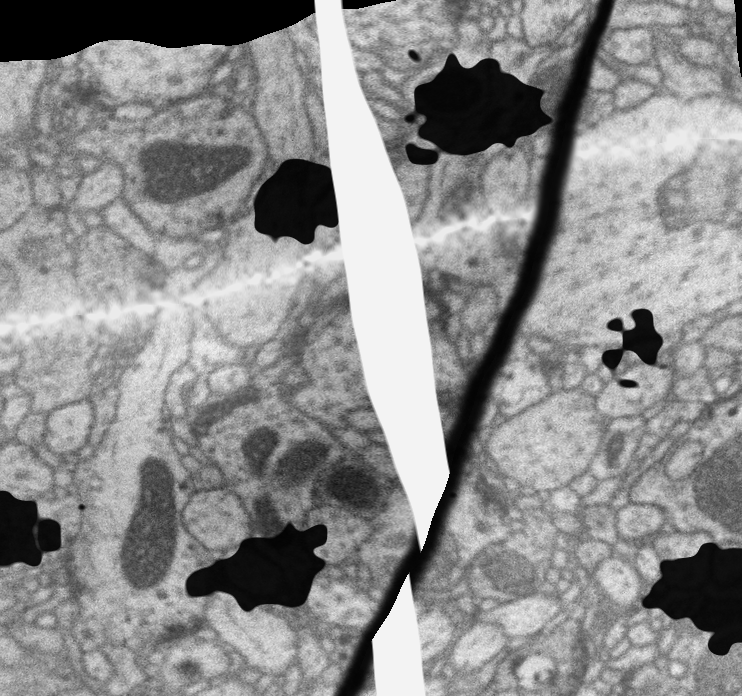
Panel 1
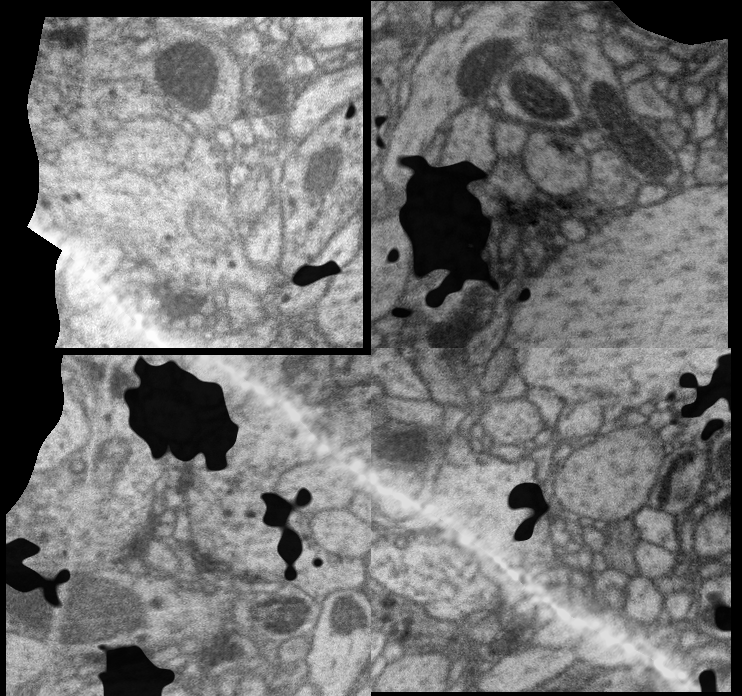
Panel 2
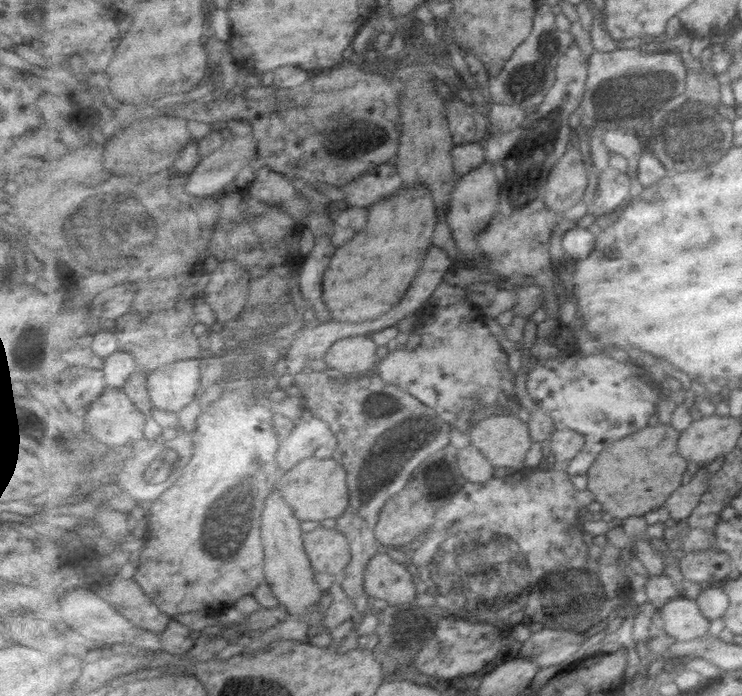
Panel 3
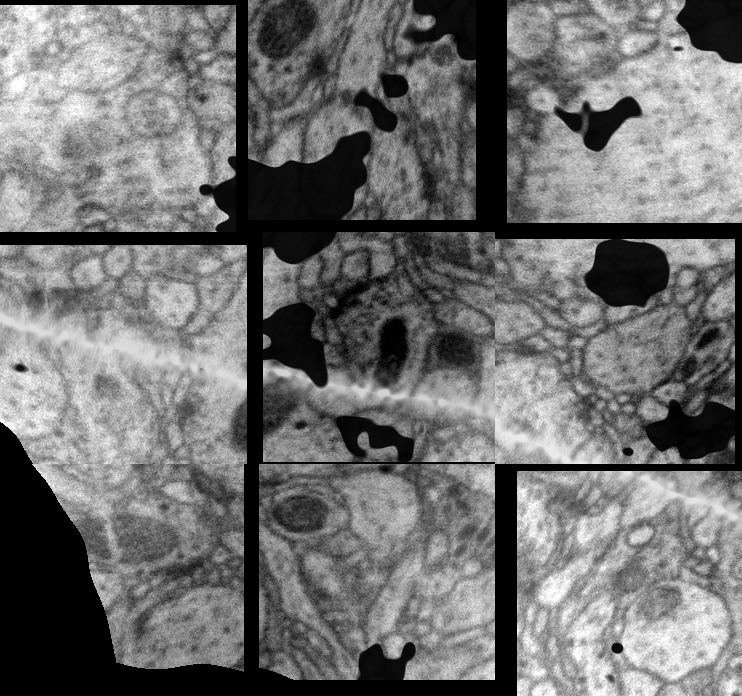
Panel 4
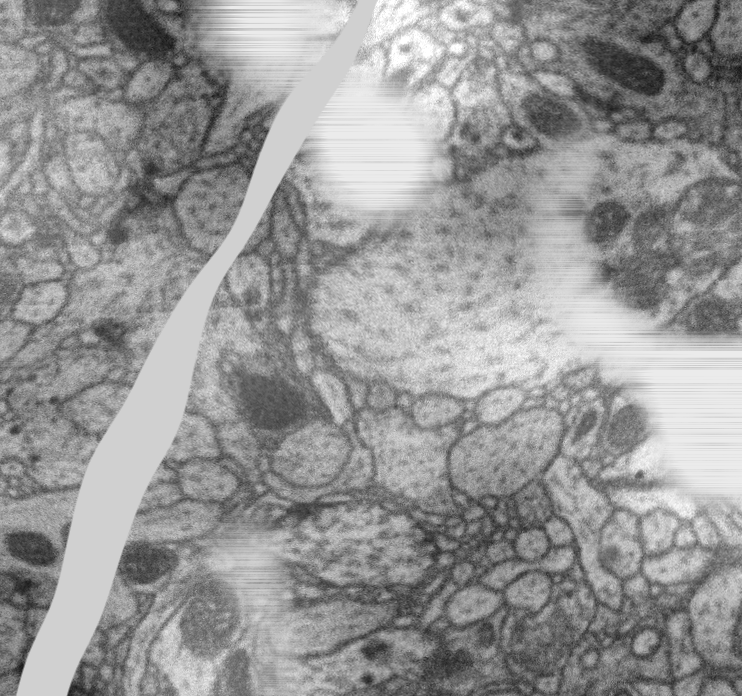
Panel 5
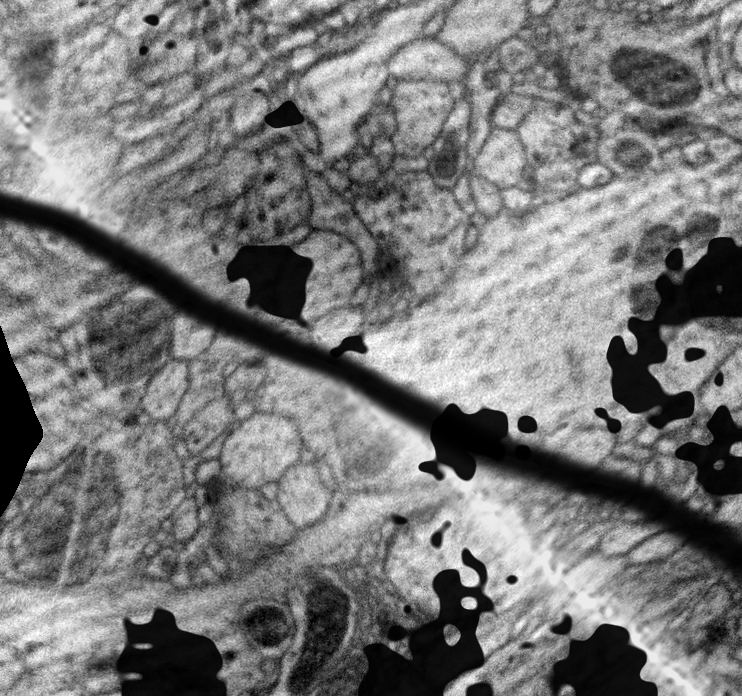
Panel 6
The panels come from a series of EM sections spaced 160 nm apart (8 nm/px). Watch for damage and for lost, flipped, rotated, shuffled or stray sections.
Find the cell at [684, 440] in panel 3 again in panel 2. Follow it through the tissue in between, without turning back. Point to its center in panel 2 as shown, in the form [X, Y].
[722, 406]

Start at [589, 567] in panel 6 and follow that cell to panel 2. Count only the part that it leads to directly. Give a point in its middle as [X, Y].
[522, 671]

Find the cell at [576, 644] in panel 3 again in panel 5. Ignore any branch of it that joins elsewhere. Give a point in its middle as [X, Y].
[534, 592]

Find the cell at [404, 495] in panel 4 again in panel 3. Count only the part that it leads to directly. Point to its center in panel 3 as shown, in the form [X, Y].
[289, 572]

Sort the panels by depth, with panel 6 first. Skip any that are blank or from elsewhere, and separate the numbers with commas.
6, 5, 2, 4, 1, 3

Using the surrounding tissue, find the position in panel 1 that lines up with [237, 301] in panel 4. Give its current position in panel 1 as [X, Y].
[123, 411]

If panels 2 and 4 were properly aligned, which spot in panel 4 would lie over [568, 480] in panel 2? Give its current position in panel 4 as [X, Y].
[587, 366]

